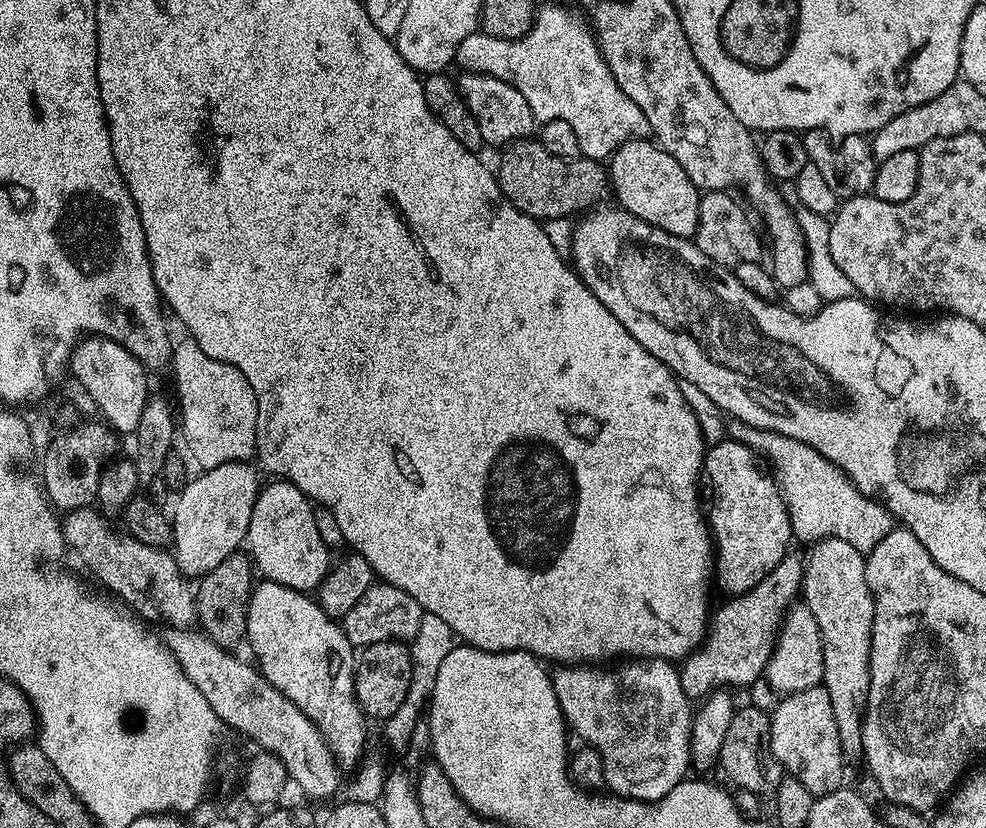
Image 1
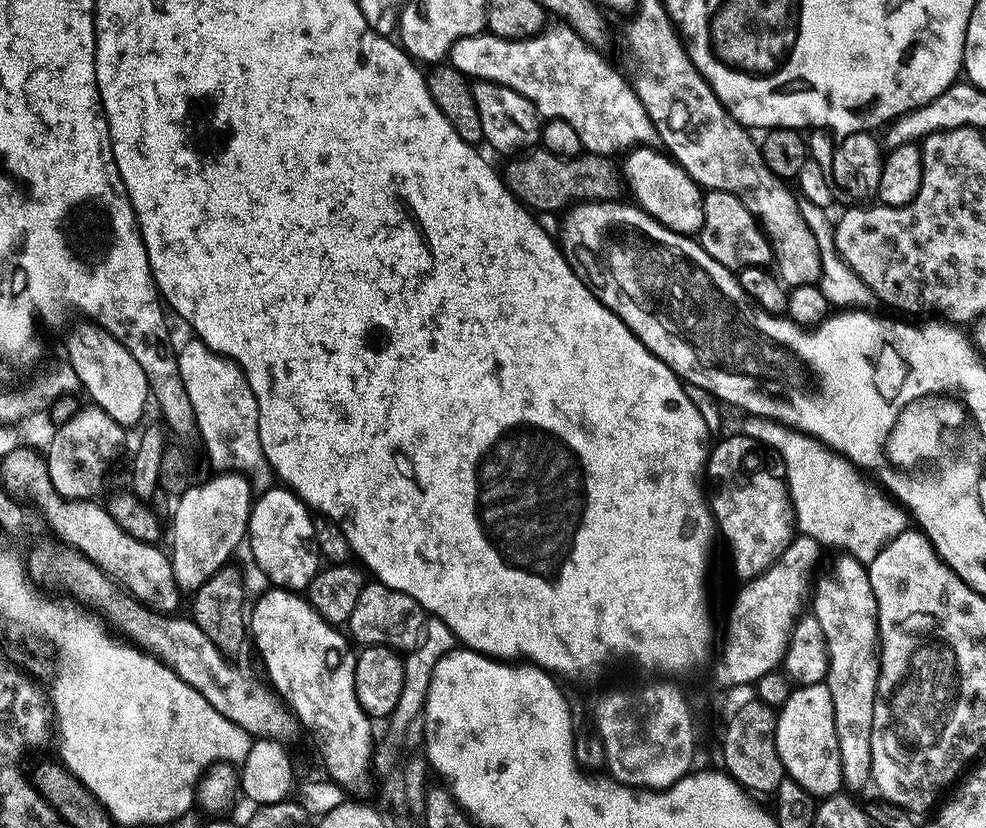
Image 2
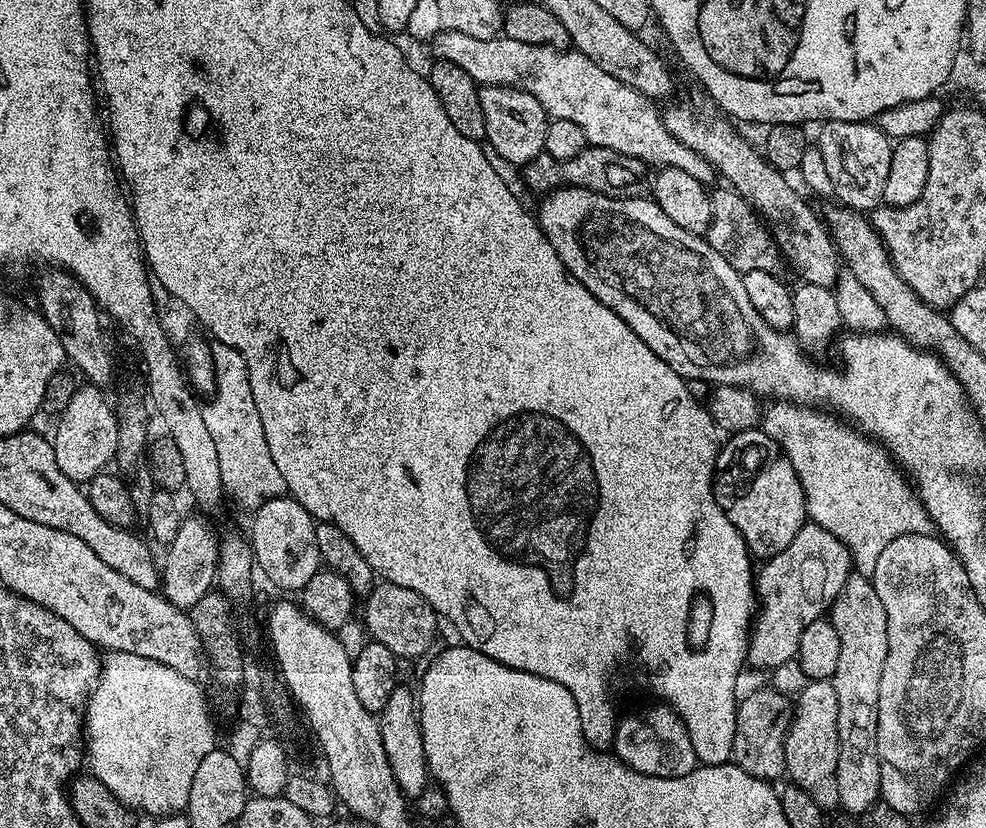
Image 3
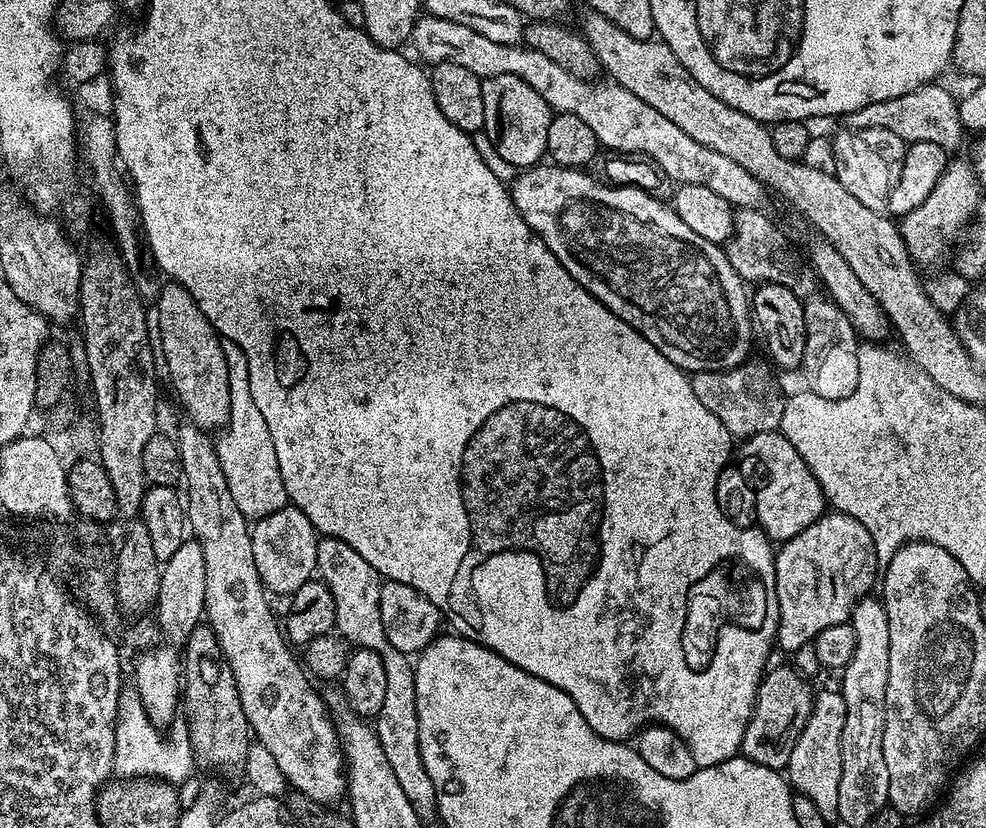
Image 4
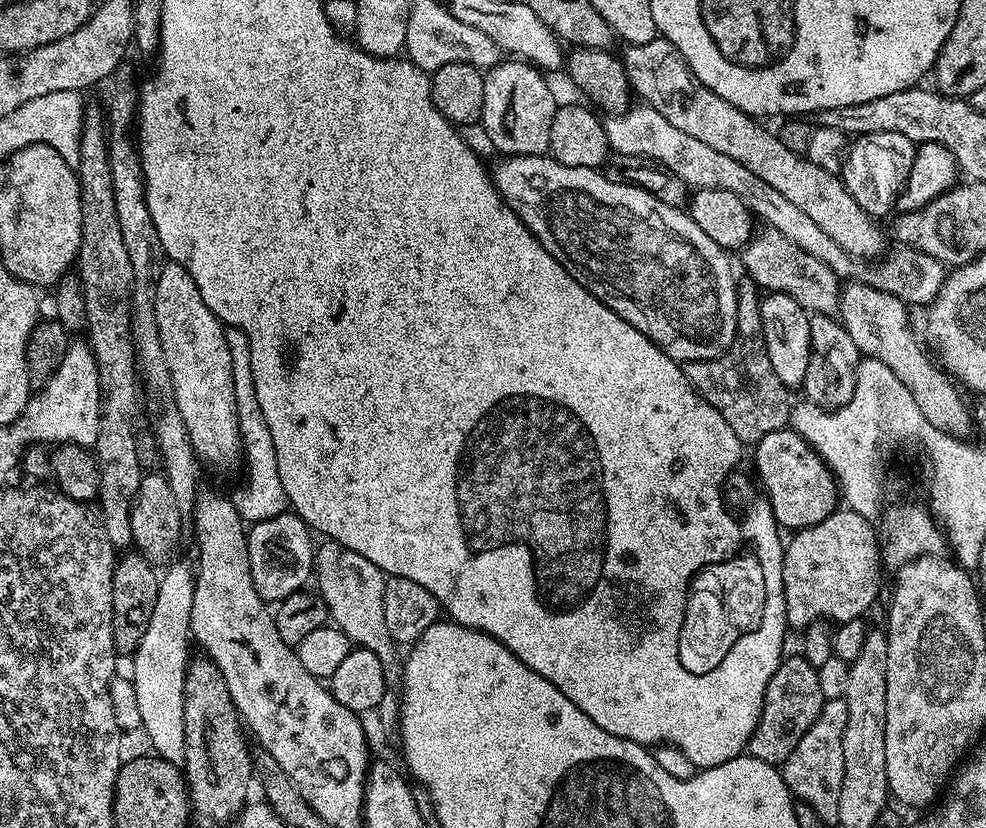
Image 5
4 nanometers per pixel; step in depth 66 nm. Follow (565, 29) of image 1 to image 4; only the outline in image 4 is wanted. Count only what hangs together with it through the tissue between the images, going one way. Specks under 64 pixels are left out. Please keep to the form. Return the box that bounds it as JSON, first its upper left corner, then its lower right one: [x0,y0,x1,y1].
[410,14,770,211]

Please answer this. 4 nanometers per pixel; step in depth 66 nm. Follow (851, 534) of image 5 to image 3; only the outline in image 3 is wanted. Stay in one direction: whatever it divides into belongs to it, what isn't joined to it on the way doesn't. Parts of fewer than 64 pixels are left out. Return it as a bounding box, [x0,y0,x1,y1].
[748,522,854,668]

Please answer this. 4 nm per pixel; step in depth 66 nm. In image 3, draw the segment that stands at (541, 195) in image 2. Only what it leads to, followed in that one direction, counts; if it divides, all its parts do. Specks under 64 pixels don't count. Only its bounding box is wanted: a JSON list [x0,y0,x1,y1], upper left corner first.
[523,147,649,198]

